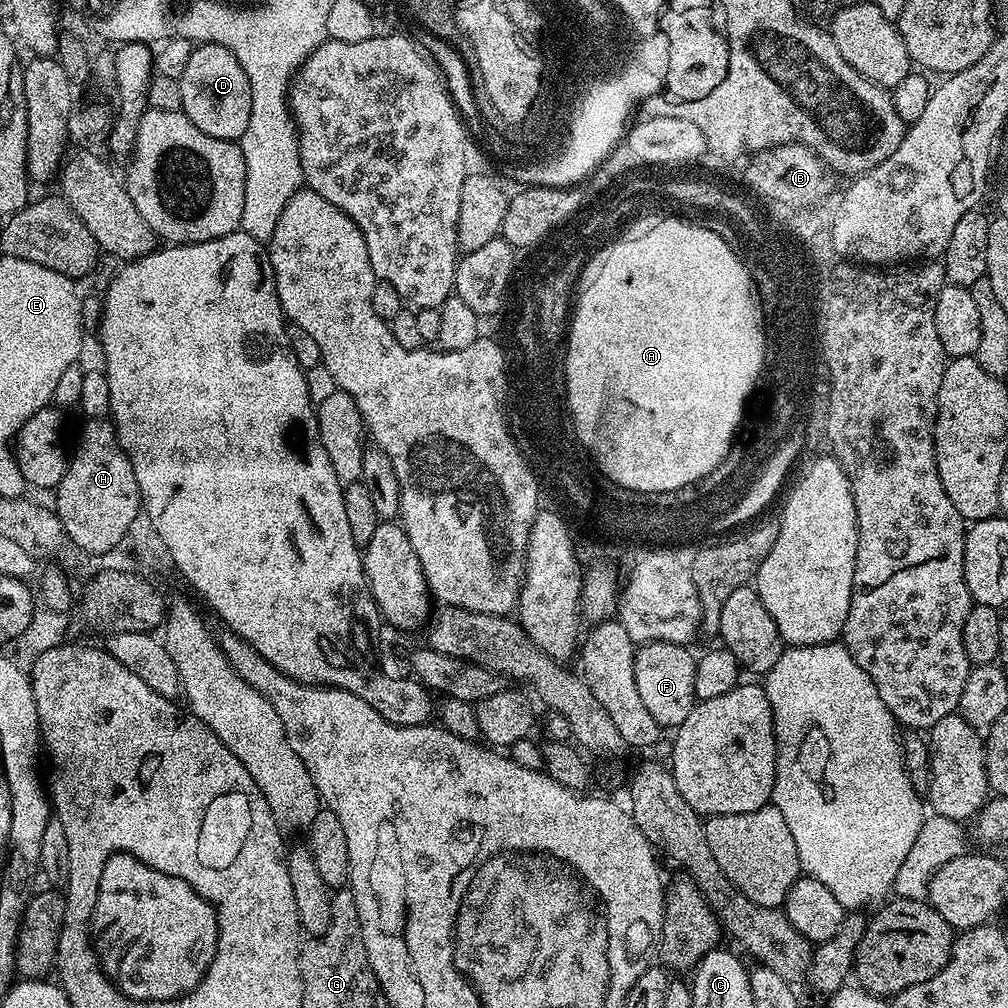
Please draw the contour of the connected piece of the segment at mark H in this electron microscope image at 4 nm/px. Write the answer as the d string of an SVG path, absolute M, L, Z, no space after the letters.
M88 418L83 422L84 429L80 441L75 441L71 449L66 474L62 474L62 482L54 489L54 511L81 553L100 556L126 540L131 523L142 510L142 501L134 466L118 442L111 419Z

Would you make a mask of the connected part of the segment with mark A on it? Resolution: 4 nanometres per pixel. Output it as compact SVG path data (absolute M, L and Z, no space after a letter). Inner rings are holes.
M667 223L660 225L655 231L649 232L642 240L636 243L619 244L615 248L610 248L606 252L596 256L588 272L584 276L584 292L581 296L580 312L576 319L575 336L572 336L571 355L568 360L569 392L571 393L572 408L576 416L576 423L579 425L580 434L577 439L583 445L588 456L594 461L595 467L613 485L627 488L632 492L664 492L678 490L703 475L709 474L722 462L724 448L728 448L728 436L732 436L732 424L736 424L736 416L740 416L740 400L744 400L744 392L752 388L752 380L756 380L756 368L760 368L760 316L756 316L756 304L752 304L752 292L748 292L748 276L744 276L744 268L732 260L732 252L724 248L717 235L703 232L696 228L685 227L682 224Z

